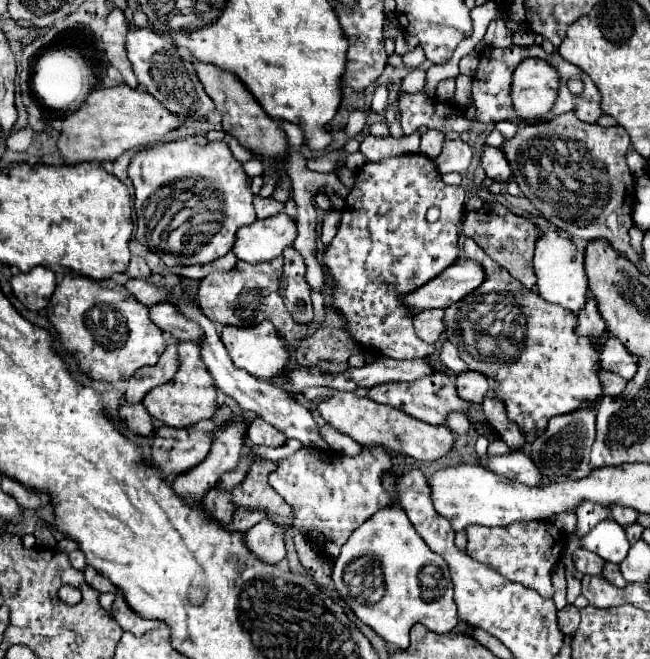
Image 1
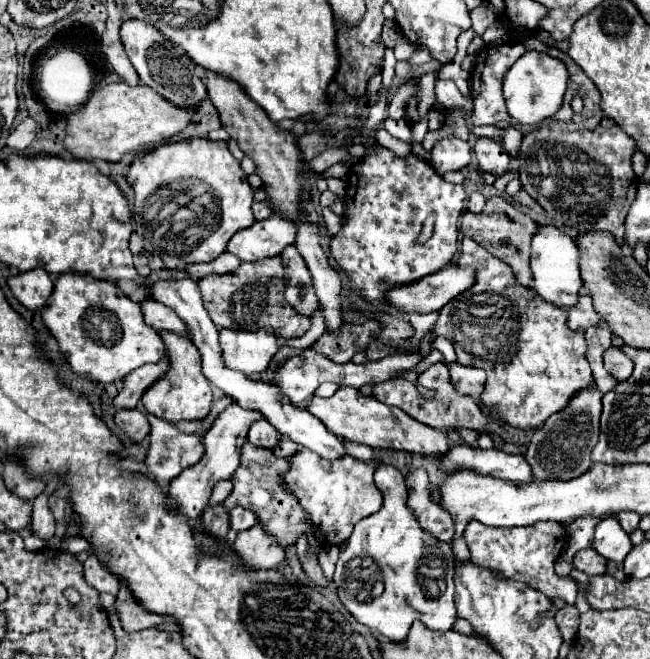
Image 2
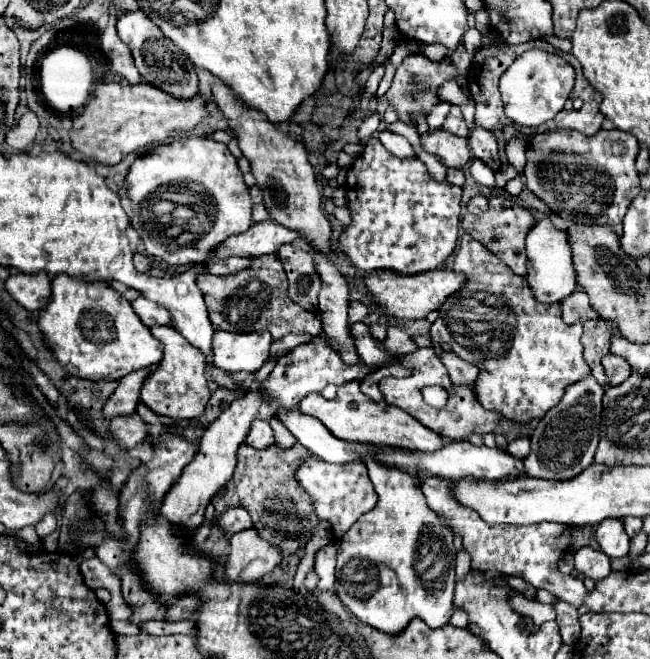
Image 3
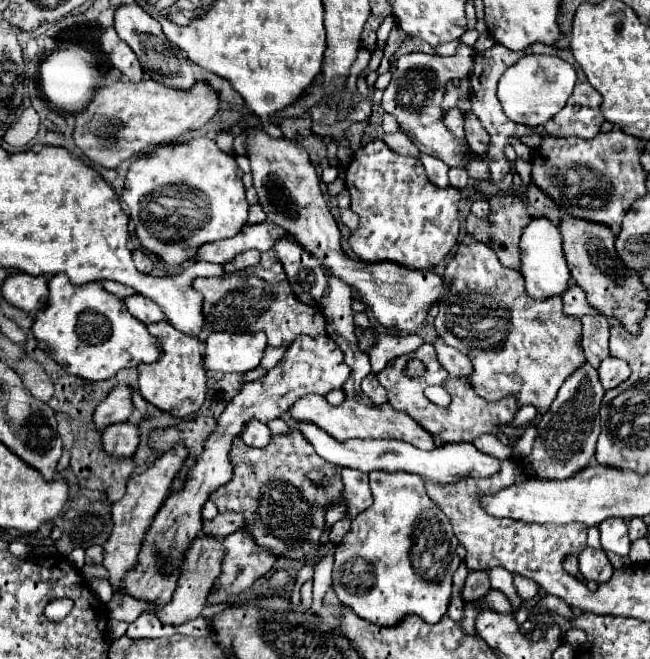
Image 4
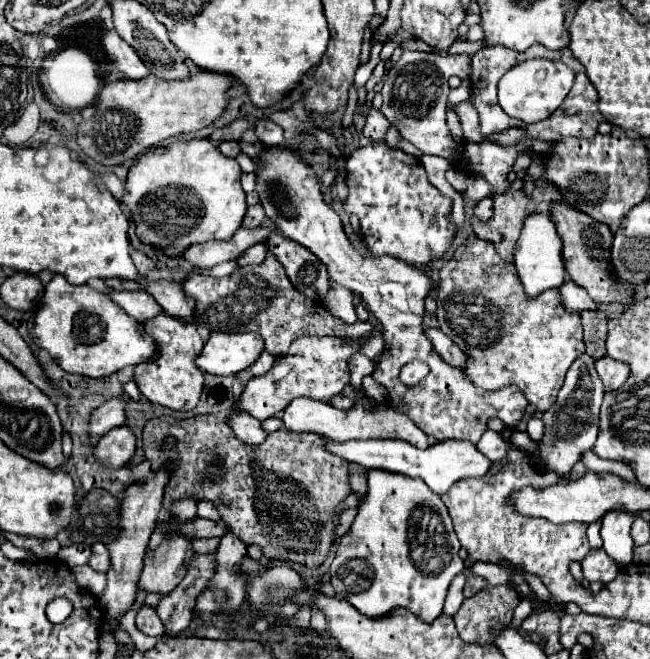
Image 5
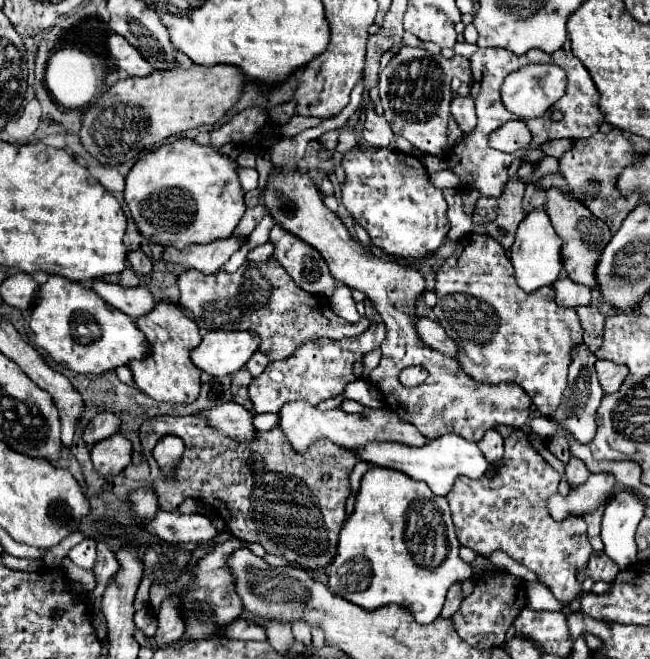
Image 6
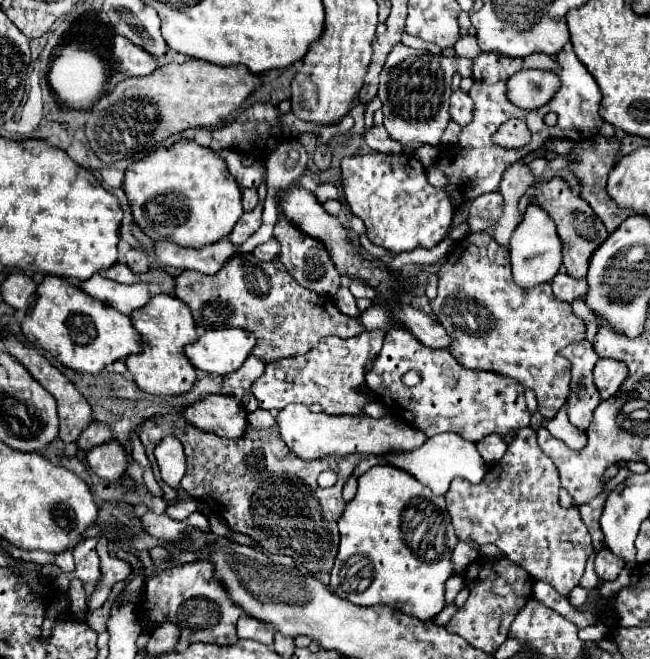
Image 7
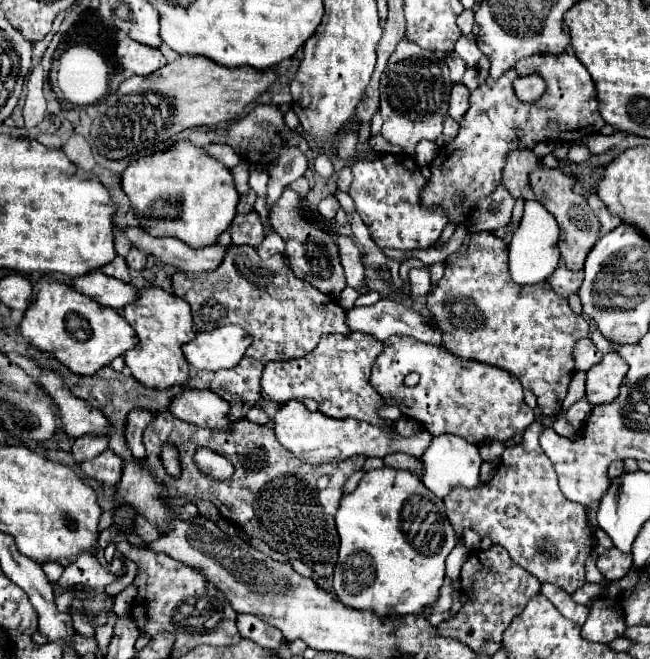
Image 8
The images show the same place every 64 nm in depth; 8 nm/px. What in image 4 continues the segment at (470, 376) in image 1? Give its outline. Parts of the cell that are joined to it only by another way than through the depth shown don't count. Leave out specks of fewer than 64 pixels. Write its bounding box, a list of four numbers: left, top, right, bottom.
[434,338,472,376]

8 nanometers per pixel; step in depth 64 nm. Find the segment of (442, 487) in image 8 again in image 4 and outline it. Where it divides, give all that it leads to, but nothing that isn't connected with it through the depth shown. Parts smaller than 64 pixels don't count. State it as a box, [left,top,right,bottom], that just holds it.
[294,424,500,486]

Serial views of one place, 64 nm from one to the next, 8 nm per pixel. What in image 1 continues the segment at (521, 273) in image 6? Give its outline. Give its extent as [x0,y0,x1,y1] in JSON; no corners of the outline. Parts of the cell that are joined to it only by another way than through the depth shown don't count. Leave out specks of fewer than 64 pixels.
[534,230,588,312]

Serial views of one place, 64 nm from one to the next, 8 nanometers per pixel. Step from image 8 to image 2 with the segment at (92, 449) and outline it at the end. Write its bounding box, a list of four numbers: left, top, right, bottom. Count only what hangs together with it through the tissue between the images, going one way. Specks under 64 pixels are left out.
[112,358,168,410]

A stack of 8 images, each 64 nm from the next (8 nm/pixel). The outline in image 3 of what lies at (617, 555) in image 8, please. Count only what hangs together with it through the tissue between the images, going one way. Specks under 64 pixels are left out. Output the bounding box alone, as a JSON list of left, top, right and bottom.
[574,546,612,582]

